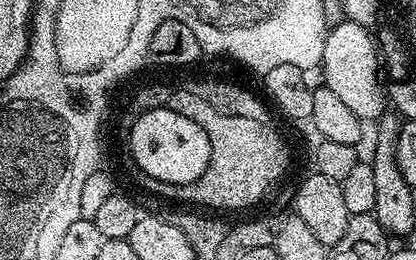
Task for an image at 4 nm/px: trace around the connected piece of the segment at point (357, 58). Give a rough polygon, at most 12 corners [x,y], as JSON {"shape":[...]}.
{"shape":[[368,29],[326,33],[320,77],[373,124],[387,110],[383,62]]}

